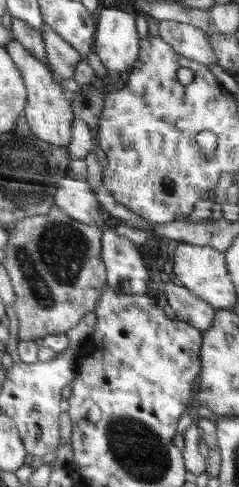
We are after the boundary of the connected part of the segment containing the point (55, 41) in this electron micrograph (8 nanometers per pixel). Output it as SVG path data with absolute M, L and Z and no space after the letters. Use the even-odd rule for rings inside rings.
M43 23L40 34L45 44L48 62L55 74L62 79L74 78L76 65L82 59L81 54L46 23Z

